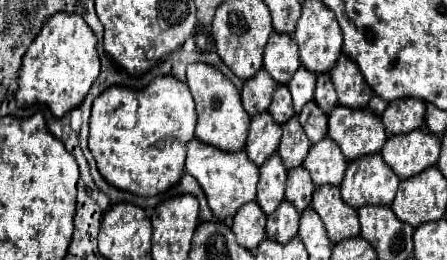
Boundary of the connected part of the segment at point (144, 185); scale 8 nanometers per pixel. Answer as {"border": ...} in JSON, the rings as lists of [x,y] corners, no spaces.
{"border":[[[157,76],[143,90],[111,86],[93,102],[89,148],[101,176],[115,188],[155,196],[175,186],[185,172],[187,144],[195,138],[195,104],[185,82]]]}

